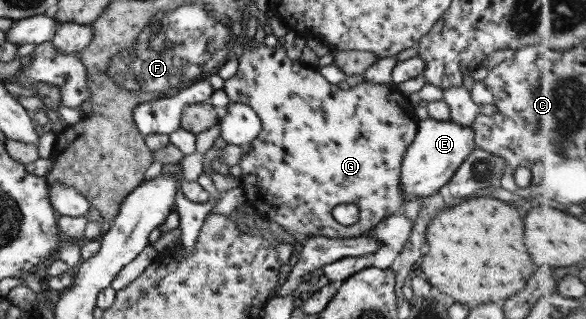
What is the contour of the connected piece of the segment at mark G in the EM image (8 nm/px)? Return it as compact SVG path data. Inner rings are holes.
M254 37L243 41L242 45L241 55L236 57L236 71L233 76L223 82L222 90L227 94L229 101L248 105L257 114L261 122L261 132L258 133L253 142L244 146L246 155L238 163L241 167L241 175L237 179L237 186L243 191L245 203L268 222L277 222L283 230L293 236L293 242L299 243L299 245L303 244L303 238L307 238L311 234L329 239L357 237L378 224L383 218L397 213L398 208L405 202L405 197L402 195L403 189L399 187L398 183L400 164L406 148L413 141L417 132L417 119L414 115L414 108L409 103L407 96L403 96L391 83L376 84L363 81L354 87L340 89L337 85L325 81L325 78L321 76L316 68L303 65L299 61L294 62L287 59L283 47L280 45L268 47L264 43L256 44ZM341 204L353 204L357 207L357 210L359 210L357 222L351 225L340 225L333 220L332 209Z

